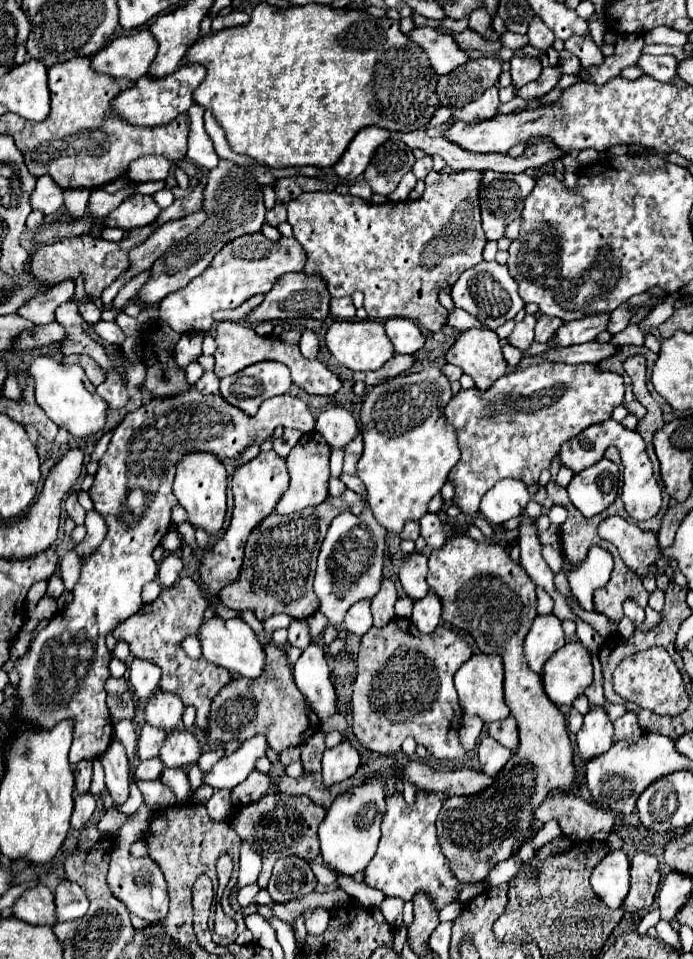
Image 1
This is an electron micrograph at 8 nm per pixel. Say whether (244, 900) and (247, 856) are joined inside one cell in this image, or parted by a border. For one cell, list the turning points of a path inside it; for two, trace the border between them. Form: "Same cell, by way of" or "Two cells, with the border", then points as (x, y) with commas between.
Two cells, with the border (237, 900), (238, 894), (240, 893), (241, 889), (250, 884), (257, 883)

